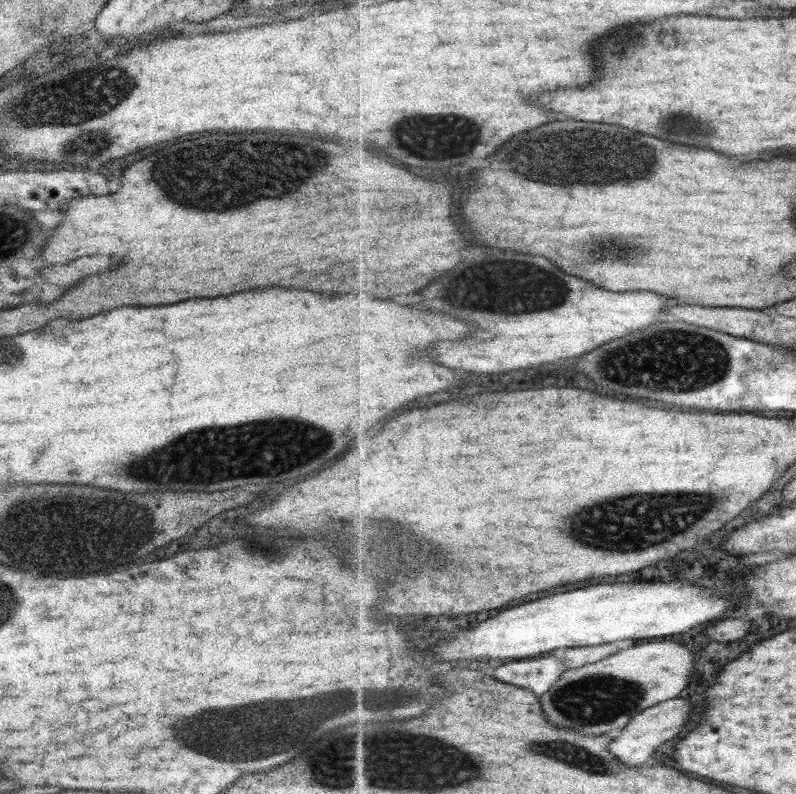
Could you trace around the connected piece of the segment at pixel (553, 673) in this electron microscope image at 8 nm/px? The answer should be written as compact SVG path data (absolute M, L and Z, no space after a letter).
M546 655L537 659L523 659L495 668L493 676L501 682L531 689L539 697L547 694L559 676L567 670L558 655Z

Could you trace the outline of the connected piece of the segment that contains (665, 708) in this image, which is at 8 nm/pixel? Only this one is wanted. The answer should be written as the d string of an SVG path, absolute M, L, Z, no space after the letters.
M675 698L659 706L647 708L641 714L637 714L625 726L625 730L619 734L617 740L610 744L611 753L615 754L621 762L625 762L627 766L641 766L643 762L647 762L647 756L653 756L653 752L657 752L665 742L681 734L685 724L691 720L693 712L695 712L695 706L683 698Z

